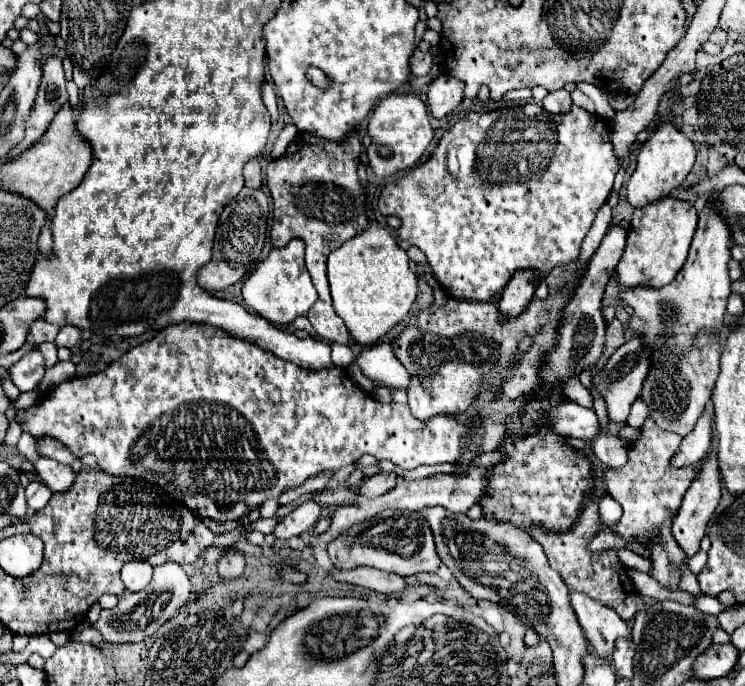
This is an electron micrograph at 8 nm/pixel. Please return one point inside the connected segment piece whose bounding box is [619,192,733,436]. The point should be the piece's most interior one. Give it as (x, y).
(688, 310)

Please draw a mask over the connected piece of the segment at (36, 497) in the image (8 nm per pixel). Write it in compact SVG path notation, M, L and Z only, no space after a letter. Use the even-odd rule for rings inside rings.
M29 482L29 486L25 488L25 492L27 492L27 506L31 508L31 510L41 510L47 502L49 502L49 498L51 498L51 490L45 486L45 484L41 484L41 482Z

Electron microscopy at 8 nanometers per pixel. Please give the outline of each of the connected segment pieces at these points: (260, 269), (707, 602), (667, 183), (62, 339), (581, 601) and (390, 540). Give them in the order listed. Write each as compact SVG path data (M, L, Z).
M299 238L291 240L285 248L273 248L269 256L257 266L257 270L245 280L241 290L243 302L251 310L255 310L257 316L279 326L293 324L295 318L305 316L317 300L317 290L305 268L303 256L305 256L305 244Z
M695 596L695 608L701 610L703 614L721 614L723 610L727 610L717 598L713 596Z
M663 124L659 130L641 146L637 154L637 166L627 182L627 202L633 208L645 208L661 198L667 198L673 190L677 190L687 174L691 172L695 162L695 146L691 140L679 132L673 124Z
M67 324L67 326L63 326L63 328L59 330L59 336L57 336L55 344L57 344L57 346L71 348L71 346L75 346L79 340L81 340L81 330Z
M571 592L569 602L587 636L587 642L599 656L611 658L615 640L631 638L631 628L609 606L579 592Z
M385 510L375 518L363 520L361 524L353 524L349 532L337 536L337 540L329 542L329 558L339 570L353 570L359 566L369 566L383 572L393 572L399 576L413 576L419 572L435 572L441 564L431 528L421 512L393 512Z

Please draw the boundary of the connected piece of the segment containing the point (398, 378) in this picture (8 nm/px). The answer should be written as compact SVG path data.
M377 342L353 360L379 386L401 388L409 386L409 374L393 354L393 342Z

